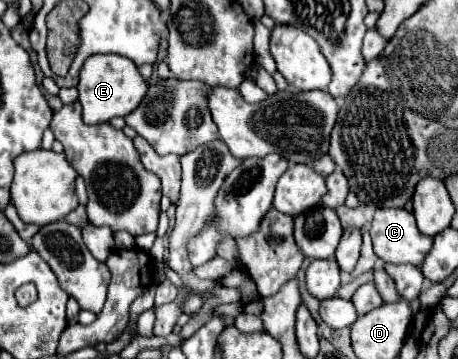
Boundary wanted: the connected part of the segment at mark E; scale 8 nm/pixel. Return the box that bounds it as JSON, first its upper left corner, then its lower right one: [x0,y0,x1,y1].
[78,55,148,125]

